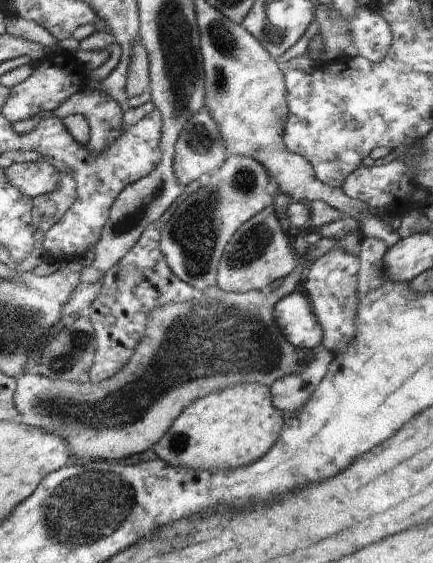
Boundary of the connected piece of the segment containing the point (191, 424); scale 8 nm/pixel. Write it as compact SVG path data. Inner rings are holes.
M257 383L236 384L185 408L152 450L159 459L177 468L239 468L250 465L269 452L280 437L283 423L283 411L273 406L269 387Z

